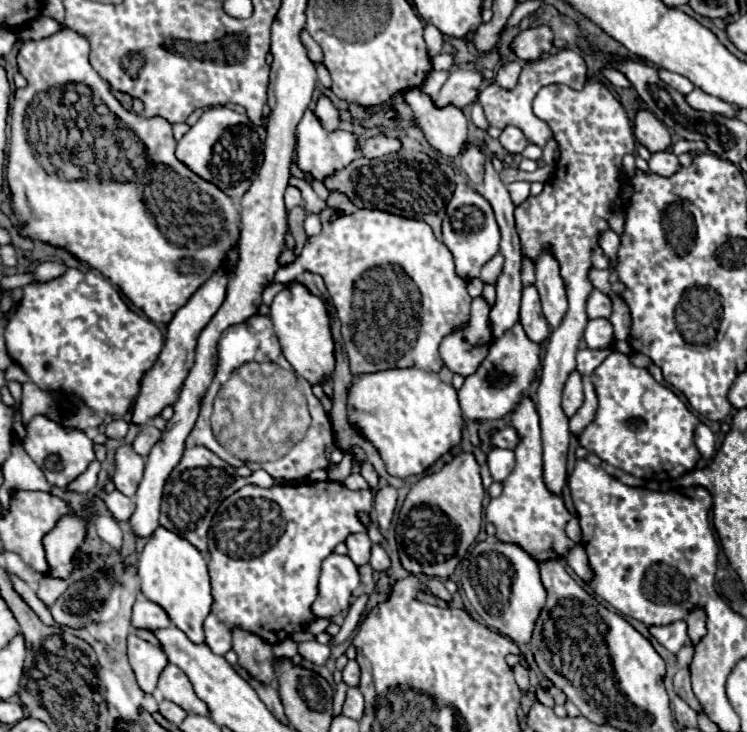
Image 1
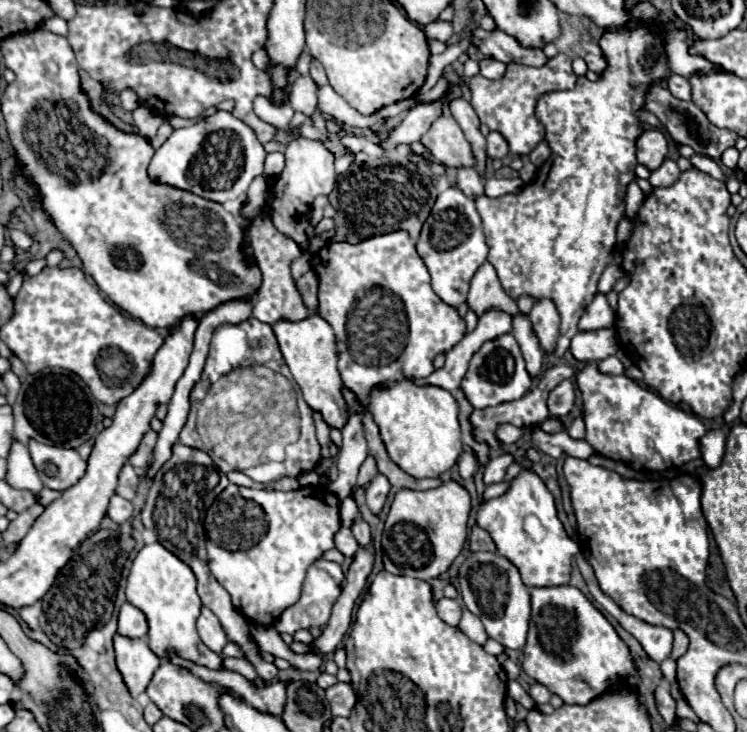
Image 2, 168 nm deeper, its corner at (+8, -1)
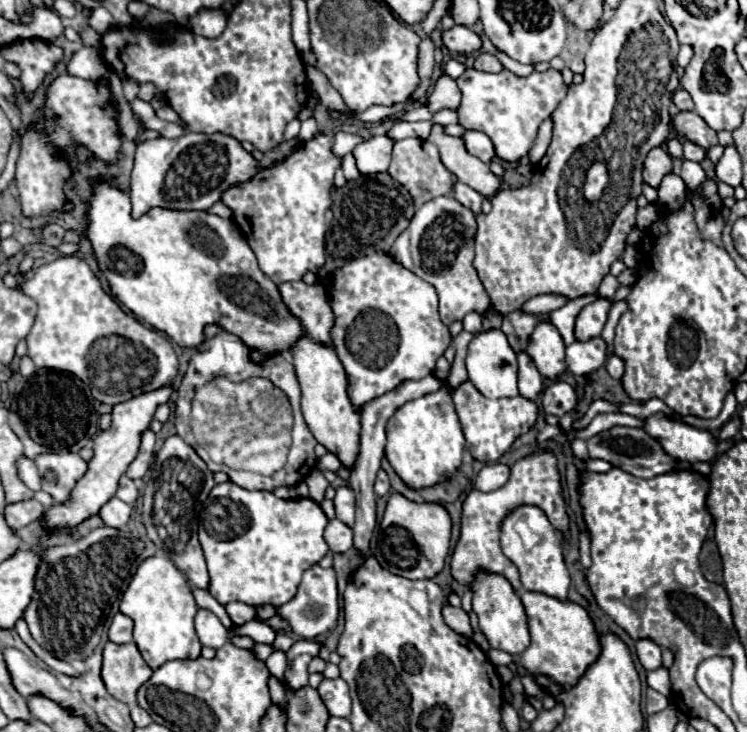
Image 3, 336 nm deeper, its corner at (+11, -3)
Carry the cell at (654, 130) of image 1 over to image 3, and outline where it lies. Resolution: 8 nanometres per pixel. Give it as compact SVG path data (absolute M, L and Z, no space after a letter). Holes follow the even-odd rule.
M655 147L649 151L643 163L643 181L651 187L659 187L661 179L671 171L671 157L663 147Z

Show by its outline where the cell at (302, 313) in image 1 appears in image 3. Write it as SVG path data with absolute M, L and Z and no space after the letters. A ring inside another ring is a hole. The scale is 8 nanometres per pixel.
M305 335L297 339L289 351L301 387L301 411L313 437L325 445L327 451L335 453L345 467L351 467L359 453L361 423L359 413L355 413L355 407L347 397L347 377L335 349L325 343L315 343Z

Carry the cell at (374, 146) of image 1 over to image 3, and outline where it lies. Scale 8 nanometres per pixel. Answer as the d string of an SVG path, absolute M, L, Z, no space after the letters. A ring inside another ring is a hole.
M353 153L345 155L345 159L343 159L343 173L345 173L345 179L347 179L347 181L357 179L357 177L361 175L359 169L357 169L357 165L355 165L355 157L353 157Z

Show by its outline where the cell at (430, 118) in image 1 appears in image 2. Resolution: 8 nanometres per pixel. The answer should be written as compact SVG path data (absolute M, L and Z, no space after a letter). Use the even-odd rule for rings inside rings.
M440 115L432 123L430 131L422 137L422 143L430 149L432 157L444 167L476 167L472 147L464 137L460 125L456 125L450 115Z

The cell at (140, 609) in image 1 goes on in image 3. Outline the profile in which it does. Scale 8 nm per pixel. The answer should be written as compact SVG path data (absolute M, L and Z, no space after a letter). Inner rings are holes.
M117 613L109 629L109 639L113 643L131 643L133 641L133 619L129 619L123 613Z

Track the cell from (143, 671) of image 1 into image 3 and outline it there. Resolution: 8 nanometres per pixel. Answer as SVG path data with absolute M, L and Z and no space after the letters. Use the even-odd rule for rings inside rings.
M107 641L101 677L115 699L123 703L137 703L137 691L151 675L153 669L145 663L135 643L117 645Z

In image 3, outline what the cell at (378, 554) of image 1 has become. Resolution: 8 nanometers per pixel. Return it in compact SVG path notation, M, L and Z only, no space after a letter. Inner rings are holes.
M349 487L337 489L335 511L337 511L337 519L341 519L347 527L353 527L353 523L355 523L355 495Z

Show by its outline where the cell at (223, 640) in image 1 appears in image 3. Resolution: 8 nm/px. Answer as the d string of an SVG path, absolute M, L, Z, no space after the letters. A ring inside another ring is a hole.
M199 609L197 611L197 615L195 615L195 631L197 631L197 637L199 637L201 645L211 647L211 649L223 647L227 643L227 639L229 639L227 629L207 609Z

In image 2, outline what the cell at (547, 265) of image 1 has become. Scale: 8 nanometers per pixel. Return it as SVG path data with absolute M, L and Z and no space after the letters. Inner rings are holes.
M540 299L528 313L528 319L532 323L532 331L540 341L542 351L552 355L556 349L556 339L560 335L560 313L556 305L552 305L552 301L548 299Z

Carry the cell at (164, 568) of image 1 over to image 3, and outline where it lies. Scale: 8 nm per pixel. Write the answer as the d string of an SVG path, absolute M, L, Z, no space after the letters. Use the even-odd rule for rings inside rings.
M153 555L137 567L127 591L123 593L121 613L135 621L133 641L151 669L173 659L197 659L201 655L201 643L193 629L197 603L187 579L169 559Z

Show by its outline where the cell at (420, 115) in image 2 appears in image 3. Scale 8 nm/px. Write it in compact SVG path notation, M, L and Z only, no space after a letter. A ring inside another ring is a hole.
M371 135L353 149L361 175L373 175L389 169L391 149L395 139L387 135Z

